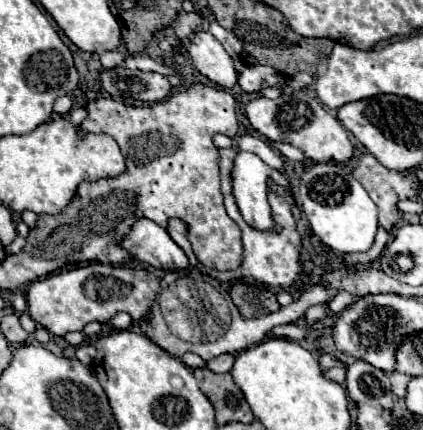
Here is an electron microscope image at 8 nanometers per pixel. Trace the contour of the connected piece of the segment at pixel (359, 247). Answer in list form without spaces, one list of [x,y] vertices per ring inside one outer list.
[[[324,162],[314,164],[302,172],[300,180],[300,206],[306,214],[312,232],[336,254],[368,252],[374,244],[378,218],[376,204],[370,200],[364,186],[352,176],[346,166]]]

